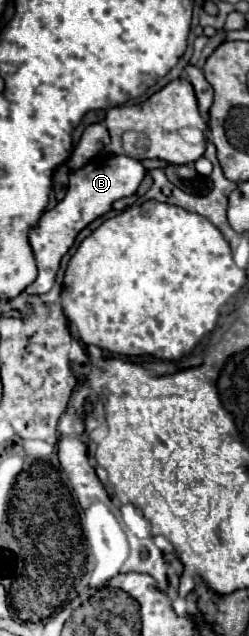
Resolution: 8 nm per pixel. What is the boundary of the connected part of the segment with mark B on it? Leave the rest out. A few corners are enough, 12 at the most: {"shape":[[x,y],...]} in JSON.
{"shape":[[129,156],[71,172],[65,198],[29,234],[49,292],[75,236],[135,194],[147,172]]}

